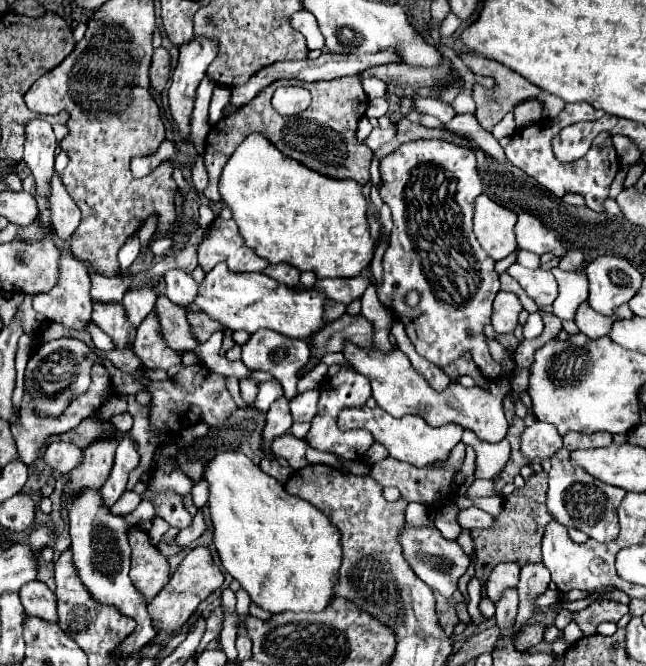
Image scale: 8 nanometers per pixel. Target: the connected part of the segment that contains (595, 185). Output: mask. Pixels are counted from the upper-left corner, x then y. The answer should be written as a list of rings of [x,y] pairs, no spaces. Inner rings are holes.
[[[569,103],[557,115],[557,119],[549,120],[544,127],[540,125],[543,125],[545,121],[539,121],[537,125],[529,125],[525,129],[517,129],[513,133],[511,143],[505,147],[505,155],[515,167],[525,171],[529,177],[539,181],[545,189],[549,189],[557,197],[563,197],[567,193],[579,193],[579,195],[585,197],[585,203],[587,203],[589,209],[603,211],[603,201],[609,197],[609,185],[611,185],[611,181],[615,179],[615,175],[619,171],[617,153],[615,153],[615,147],[611,143],[611,135],[609,133],[597,135],[597,139],[593,141],[593,145],[589,149],[589,155],[585,155],[585,157],[581,157],[581,159],[577,159],[573,163],[559,161],[555,157],[555,153],[553,153],[553,147],[551,147],[551,140],[563,127],[569,127],[569,125],[573,125],[577,121],[593,121],[593,119],[599,119],[601,115],[603,113],[593,109],[591,105]]]

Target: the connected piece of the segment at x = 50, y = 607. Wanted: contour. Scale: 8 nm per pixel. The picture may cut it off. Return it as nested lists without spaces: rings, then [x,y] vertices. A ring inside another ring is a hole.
[[[39,579],[25,583],[19,589],[21,603],[27,613],[33,613],[47,621],[57,621],[57,607],[55,607],[55,593]]]

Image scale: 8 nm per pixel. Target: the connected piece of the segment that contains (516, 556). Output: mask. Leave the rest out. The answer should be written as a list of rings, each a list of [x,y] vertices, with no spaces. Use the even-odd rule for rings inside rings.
[[[537,471],[531,479],[525,481],[525,487],[519,491],[513,491],[505,497],[505,509],[497,517],[497,525],[493,529],[475,529],[471,531],[471,537],[475,541],[475,577],[485,587],[491,571],[499,563],[517,563],[519,567],[525,567],[527,563],[539,563],[541,561],[541,539],[545,533],[545,525],[553,519],[549,517],[549,511],[545,509],[545,493],[548,490],[548,476],[545,471]]]

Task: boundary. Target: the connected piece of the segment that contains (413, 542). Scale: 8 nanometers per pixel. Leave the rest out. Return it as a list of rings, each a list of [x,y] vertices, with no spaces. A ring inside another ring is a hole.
[[[405,523],[401,533],[399,533],[399,543],[401,543],[401,549],[403,549],[403,557],[411,565],[415,575],[421,581],[425,581],[433,591],[441,593],[443,597],[451,597],[455,593],[459,577],[471,565],[469,555],[459,547],[459,543],[451,541],[451,539],[445,539],[435,525],[415,527],[415,525]]]

